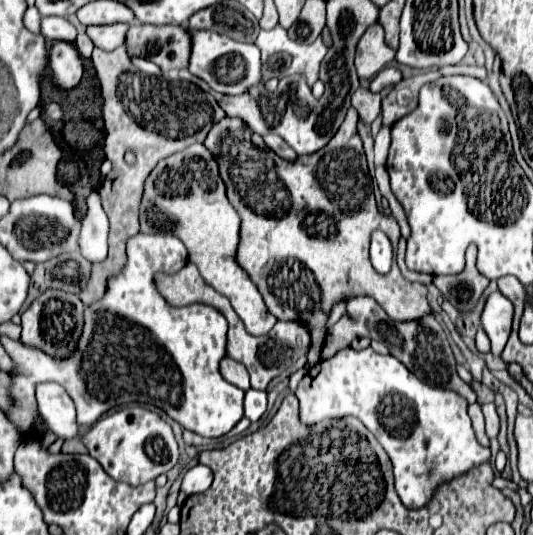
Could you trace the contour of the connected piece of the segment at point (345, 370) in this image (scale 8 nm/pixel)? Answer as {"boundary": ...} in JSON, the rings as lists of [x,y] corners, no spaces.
{"boundary":[[[344,348],[336,356],[322,360],[312,370],[308,370],[308,374],[304,376],[304,380],[300,382],[294,394],[300,400],[300,420],[304,424],[318,424],[322,420],[344,418],[344,416],[356,416],[358,420],[362,420],[362,424],[378,438],[378,442],[388,452],[394,464],[396,492],[402,504],[410,510],[426,506],[434,498],[438,486],[448,484],[450,480],[490,460],[490,448],[484,448],[474,436],[466,412],[468,402],[452,390],[424,384],[400,360],[396,360],[390,354],[382,356],[372,348],[358,352],[352,348]]]}

